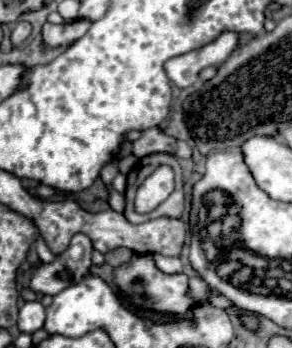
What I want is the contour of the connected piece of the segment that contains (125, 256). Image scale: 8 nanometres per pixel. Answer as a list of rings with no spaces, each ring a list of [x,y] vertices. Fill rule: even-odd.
[[[115,249],[115,251],[111,251],[111,253],[105,255],[107,263],[113,265],[113,267],[127,265],[131,261],[131,257],[133,257],[133,251],[127,251],[127,249]]]

